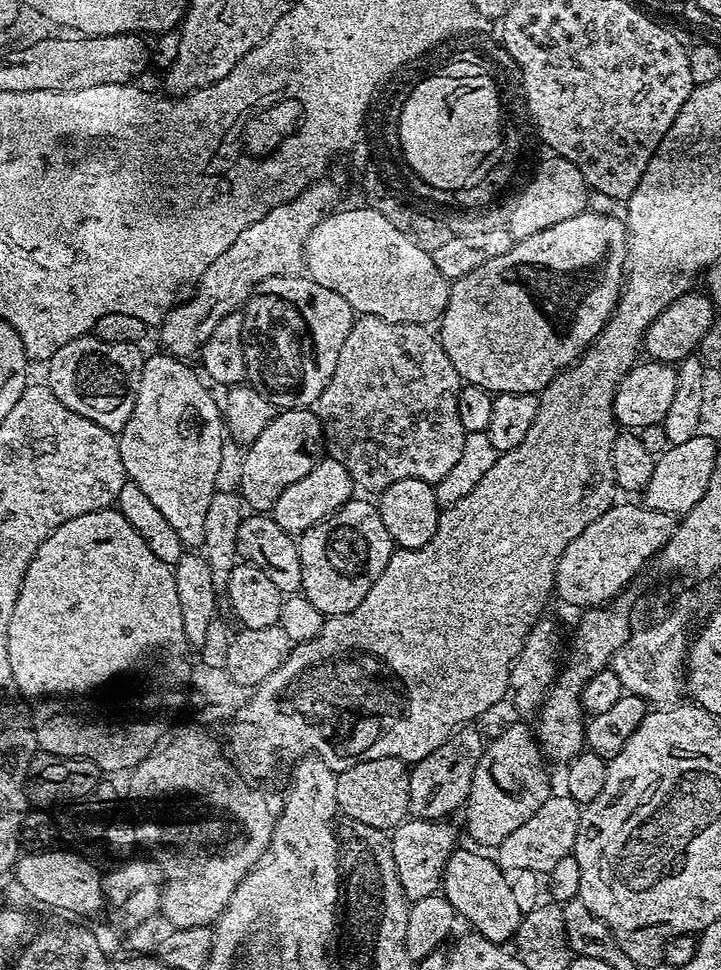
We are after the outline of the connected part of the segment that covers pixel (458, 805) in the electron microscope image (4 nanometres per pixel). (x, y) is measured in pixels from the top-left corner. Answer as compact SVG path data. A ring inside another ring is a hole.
M465 726L453 734L438 750L415 761L409 774L411 815L417 820L448 820L451 812L459 813L468 802L470 782L474 782L474 770L478 758L486 747L485 737L475 732L475 727Z

